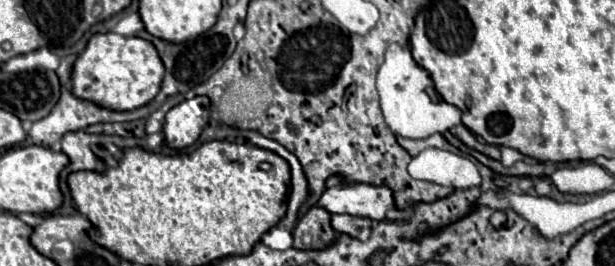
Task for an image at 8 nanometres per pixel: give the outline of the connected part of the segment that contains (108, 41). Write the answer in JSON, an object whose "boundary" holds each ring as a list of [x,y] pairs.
{"boundary":[[[115,32],[93,34],[73,64],[73,96],[115,112],[129,112],[151,102],[163,80],[163,62],[155,46],[143,38],[121,38]]]}

